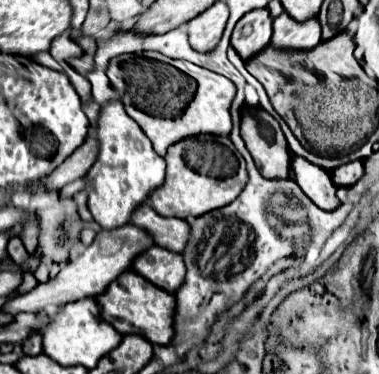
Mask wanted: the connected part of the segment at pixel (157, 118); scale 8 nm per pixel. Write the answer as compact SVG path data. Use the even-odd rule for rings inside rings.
M147 52L133 56L117 66L117 58L111 60L107 76L117 90L125 112L141 126L141 130L153 142L157 154L165 156L167 148L199 134L231 134L231 102L235 98L235 84L211 70L195 66L187 60L171 60L159 52Z

